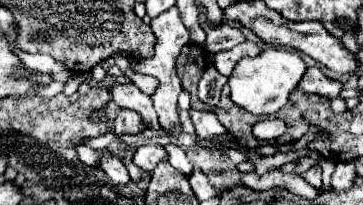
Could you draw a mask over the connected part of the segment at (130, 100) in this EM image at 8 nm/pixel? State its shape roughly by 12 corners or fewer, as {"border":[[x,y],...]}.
{"border":[[115,84],[113,102],[137,112],[149,130],[161,130],[151,98],[133,84]]}

